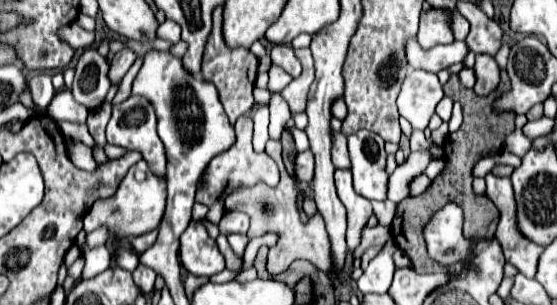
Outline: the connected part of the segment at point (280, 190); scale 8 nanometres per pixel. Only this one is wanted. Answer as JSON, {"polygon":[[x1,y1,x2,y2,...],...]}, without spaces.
{"polygon":[[279,158,279,170,281,170,281,182,275,188,267,186,265,182,257,182,251,188,243,188,235,194,229,194,229,198,225,198,225,208,227,210,241,210,251,218,251,226,249,226,249,232,247,232,249,238,259,238,259,236,265,236,269,232,275,232,279,236,277,244,269,248,269,256,267,256,267,272,271,276,283,274,293,260,303,258,303,260,309,260,319,270,323,270,325,274,333,274,337,278,337,282,347,282,349,274,343,272,343,270,337,270,337,264,333,264,329,234,325,230,323,218,321,216,311,218,307,226,301,224,299,212,297,212,297,206,295,206,297,184,293,182,289,172,285,170,281,158]]}

